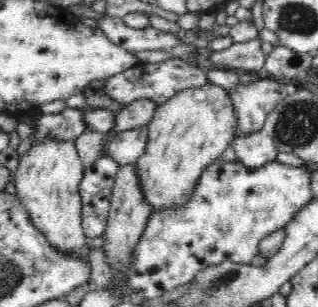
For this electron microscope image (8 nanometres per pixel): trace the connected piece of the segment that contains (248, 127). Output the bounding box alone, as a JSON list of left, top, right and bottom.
[227,77,292,137]

